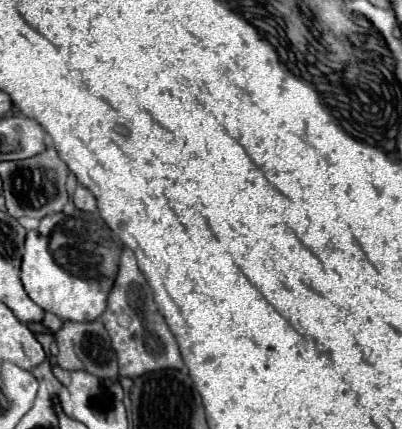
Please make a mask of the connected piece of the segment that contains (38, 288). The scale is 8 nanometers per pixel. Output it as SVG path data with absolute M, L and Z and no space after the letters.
M76 210L72 218L64 212L48 214L40 220L36 230L26 234L20 280L26 294L42 310L52 312L62 320L90 322L106 310L106 298L118 272L120 252L122 242L98 214L82 210Z

